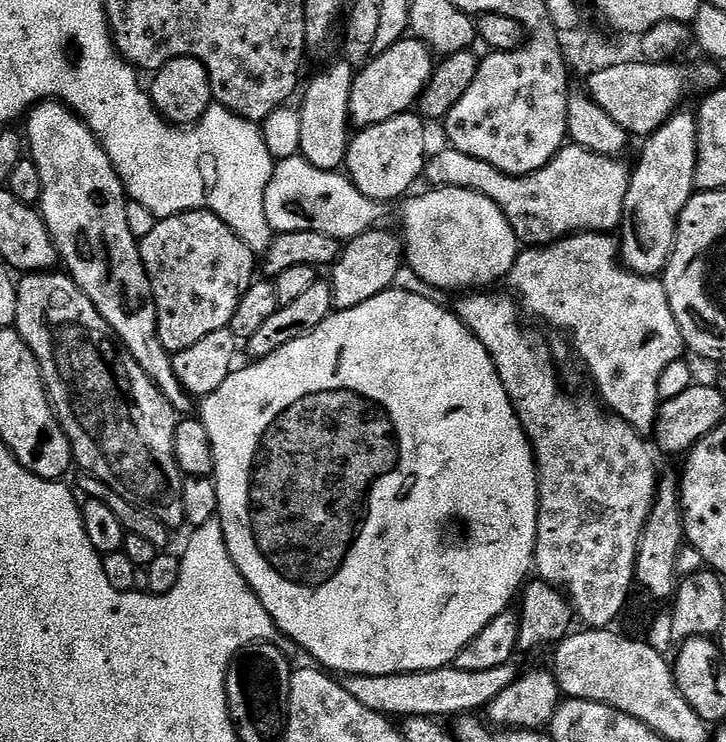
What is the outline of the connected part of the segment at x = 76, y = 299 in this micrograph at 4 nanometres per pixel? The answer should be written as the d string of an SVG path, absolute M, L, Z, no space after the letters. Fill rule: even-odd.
M60 270L25 275L17 283L16 297L18 310L14 327L38 362L52 410L68 435L73 461L79 467L81 464L85 473L97 476L106 482L106 486L122 494L126 502L150 509L169 530L185 527L180 495L186 477L180 471L174 454L177 405L168 401L158 386L154 386L146 370L134 362L115 330L108 325L106 318L102 318L102 314L98 314L94 302L90 302L71 276Z

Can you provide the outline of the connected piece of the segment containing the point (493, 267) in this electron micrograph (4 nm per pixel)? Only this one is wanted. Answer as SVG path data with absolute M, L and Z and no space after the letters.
M436 194L440 196L416 196L405 199L404 204L404 254L407 267L426 278L430 286L464 288L460 290L484 290L495 280L503 281L520 257L522 245L514 234L506 214L490 198L475 194Z

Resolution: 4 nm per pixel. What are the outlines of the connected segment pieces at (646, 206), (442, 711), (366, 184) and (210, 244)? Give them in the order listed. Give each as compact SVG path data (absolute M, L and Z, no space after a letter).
M681 110L643 141L640 161L634 164L630 190L624 199L624 218L618 229L624 267L640 276L659 277L668 267L676 231L686 202L697 191L698 134L696 117Z
M515 663L494 666L494 670L458 670L454 666L449 666L447 668L426 670L425 672L399 672L398 674L378 674L377 676L344 676L342 683L346 691L354 694L354 698L358 698L358 702L362 702L362 706L366 706L366 710L374 710L378 714L389 718L397 718L396 716L400 716L399 718L409 716L431 716L433 718L452 716L451 718L459 718L465 714L476 714L487 709L488 704L494 702L494 698L498 698L498 694L502 694L502 690L509 688L516 680L518 675L518 668L516 667Z
M403 112L386 122L359 129L349 139L346 175L362 195L377 202L399 201L413 191L411 188L416 179L425 175L426 157L429 155L423 123L425 121L419 115Z
M183 212L157 219L154 230L138 243L156 299L158 338L170 354L186 350L186 346L194 346L194 342L202 342L202 338L214 334L214 330L229 327L234 310L238 310L238 302L242 302L242 294L250 290L258 276L257 253L252 252L248 243L212 212Z

